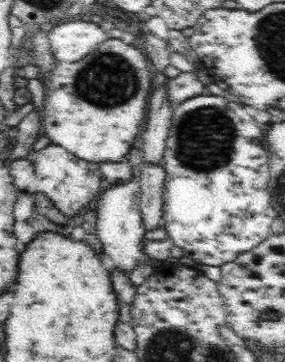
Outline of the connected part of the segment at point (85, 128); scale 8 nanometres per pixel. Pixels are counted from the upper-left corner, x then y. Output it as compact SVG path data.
M110 36L79 59L56 61L43 86L40 119L44 138L82 160L124 161L124 148L140 130L140 118L145 115L151 78L149 61L142 51Z

